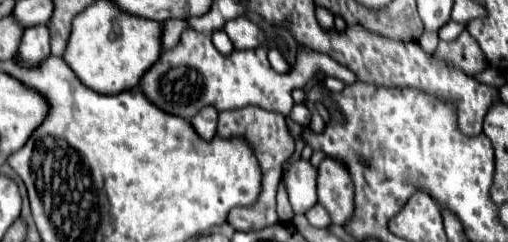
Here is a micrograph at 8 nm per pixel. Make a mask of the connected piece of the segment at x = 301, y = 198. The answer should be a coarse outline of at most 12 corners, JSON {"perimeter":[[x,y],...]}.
{"perimeter":[[302,158],[284,173],[294,213],[316,205],[316,169]]}

